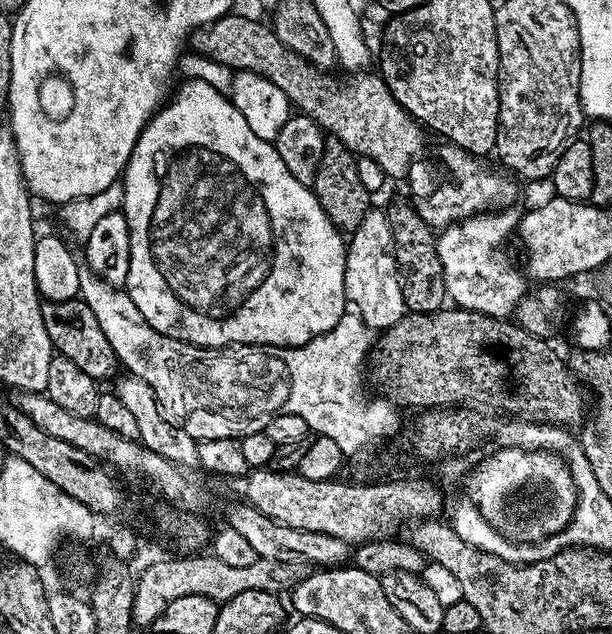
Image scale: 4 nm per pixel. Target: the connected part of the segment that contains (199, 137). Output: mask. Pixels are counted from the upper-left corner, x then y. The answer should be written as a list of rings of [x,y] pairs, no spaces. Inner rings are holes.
[[[185,79],[181,84],[181,88],[171,93],[167,103],[142,130],[124,168],[122,211],[130,230],[130,270],[126,285],[128,297],[132,299],[134,306],[138,306],[138,310],[142,310],[142,318],[146,318],[146,322],[150,322],[150,326],[158,330],[158,334],[166,334],[188,344],[197,344],[203,348],[224,348],[227,344],[273,344],[275,348],[302,346],[316,336],[330,331],[346,311],[345,237],[332,225],[311,187],[290,174],[286,163],[279,157],[275,143],[258,138],[258,134],[250,130],[246,118],[242,118],[240,111],[225,93],[200,80]]]

